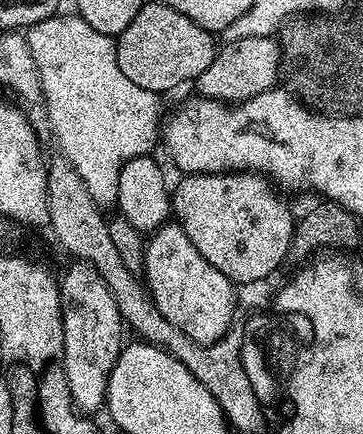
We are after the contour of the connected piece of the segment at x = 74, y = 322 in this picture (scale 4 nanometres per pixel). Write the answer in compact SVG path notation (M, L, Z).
M71 261L66 275L60 278L62 295L62 323L64 324L64 372L70 395L81 413L90 416L93 410L106 405L106 389L112 368L124 345L124 323L116 308L116 300L108 290L108 284L96 272L91 262Z

